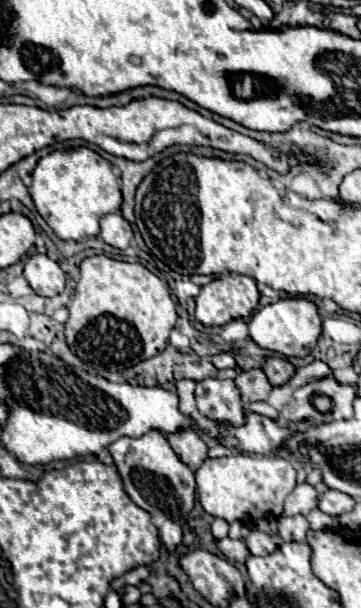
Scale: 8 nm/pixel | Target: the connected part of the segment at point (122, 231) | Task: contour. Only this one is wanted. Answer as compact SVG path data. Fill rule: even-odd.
M114 212L114 214L106 214L102 216L100 220L100 236L106 244L118 248L118 250L124 250L130 246L130 240L133 239L134 233L131 225L124 220L124 216L120 212Z

